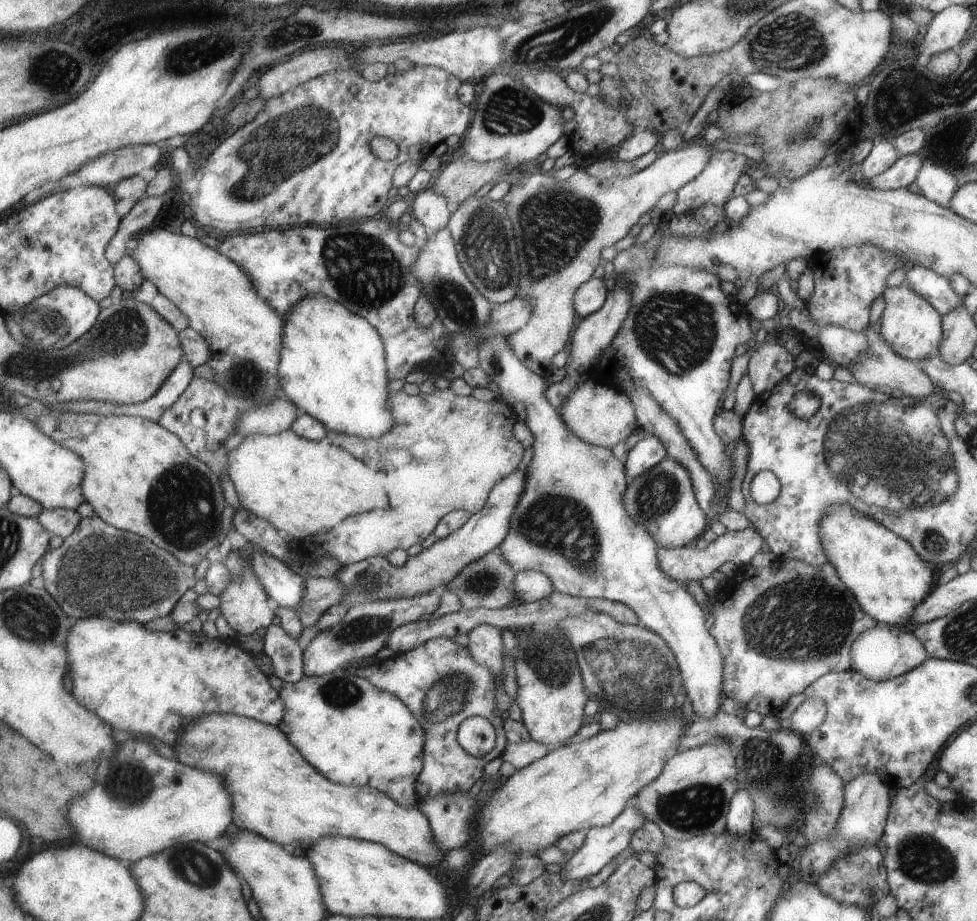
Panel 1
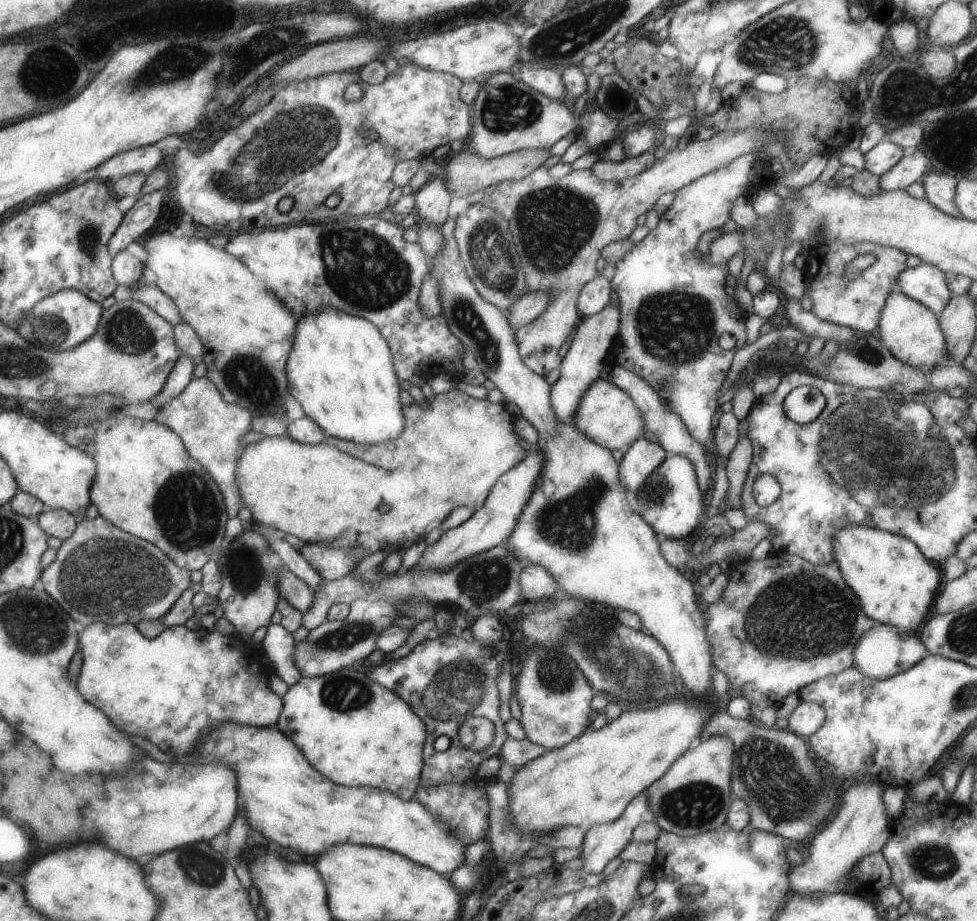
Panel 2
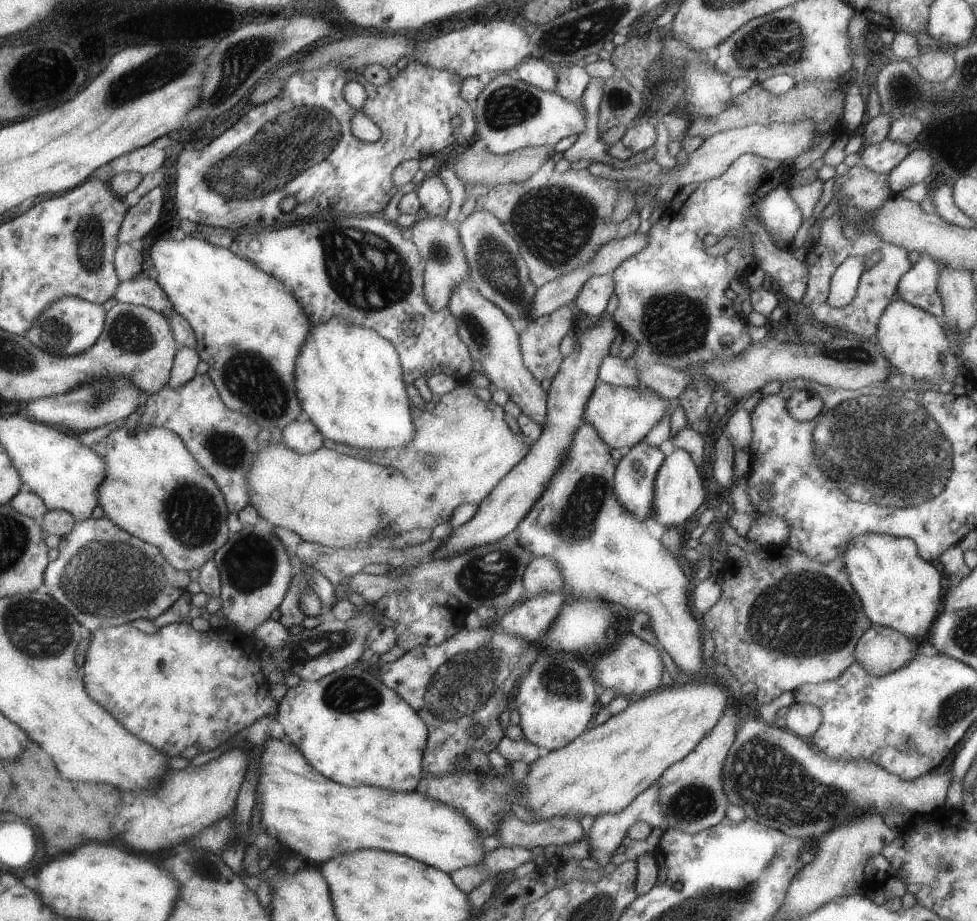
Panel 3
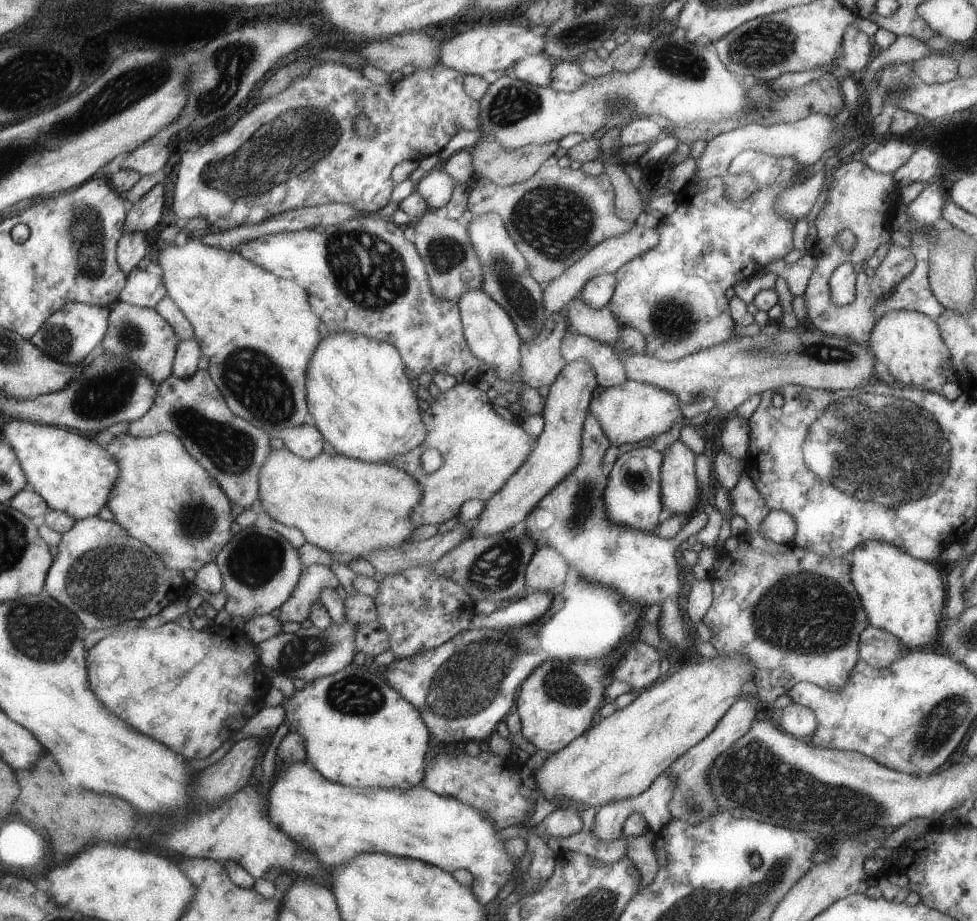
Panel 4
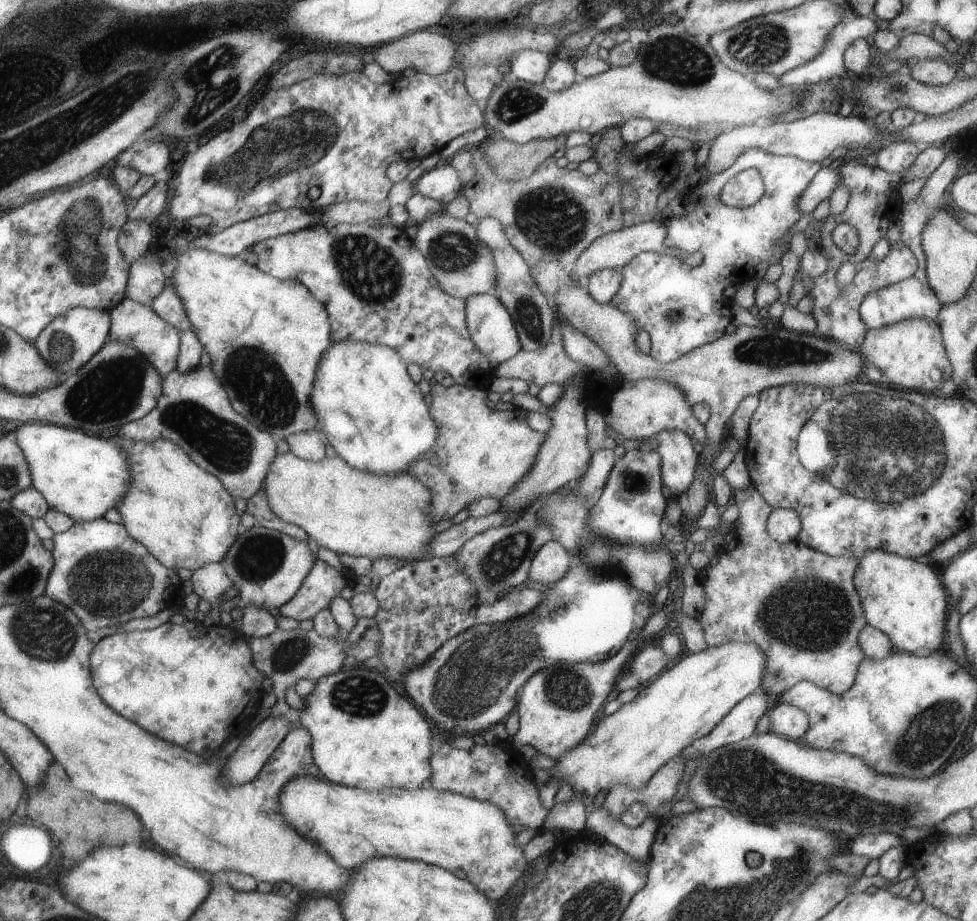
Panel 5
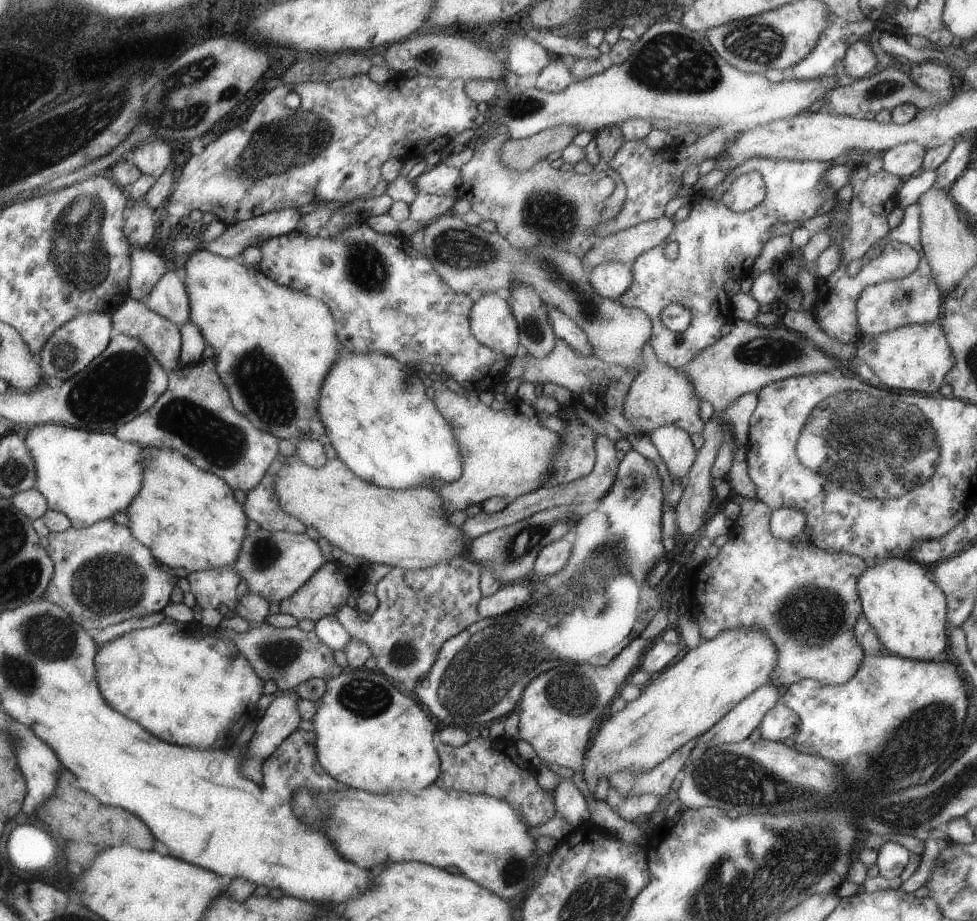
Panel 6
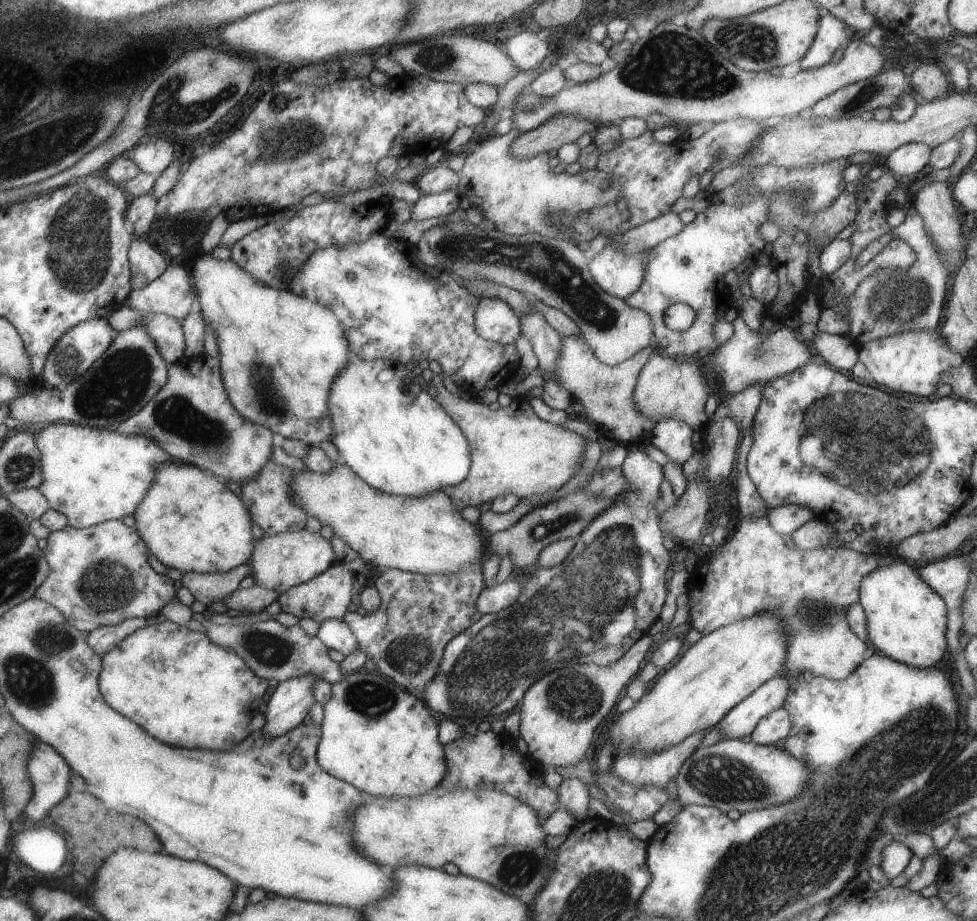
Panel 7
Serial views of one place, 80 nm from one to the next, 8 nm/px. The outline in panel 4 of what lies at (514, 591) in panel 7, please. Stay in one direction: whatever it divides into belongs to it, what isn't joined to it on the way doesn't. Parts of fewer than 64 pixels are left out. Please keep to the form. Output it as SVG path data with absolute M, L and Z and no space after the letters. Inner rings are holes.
M532 591L525 596L502 603L488 615L473 613L469 624L471 629L521 629L538 623L550 609L551 594Z

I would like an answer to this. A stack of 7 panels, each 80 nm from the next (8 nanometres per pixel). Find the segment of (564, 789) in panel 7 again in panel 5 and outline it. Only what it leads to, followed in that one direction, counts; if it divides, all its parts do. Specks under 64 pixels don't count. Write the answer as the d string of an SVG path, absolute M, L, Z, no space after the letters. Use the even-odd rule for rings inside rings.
M577 795L563 803L555 804L545 818L542 830L546 830L547 826L553 830L576 831L582 830L586 823L585 806L582 799Z

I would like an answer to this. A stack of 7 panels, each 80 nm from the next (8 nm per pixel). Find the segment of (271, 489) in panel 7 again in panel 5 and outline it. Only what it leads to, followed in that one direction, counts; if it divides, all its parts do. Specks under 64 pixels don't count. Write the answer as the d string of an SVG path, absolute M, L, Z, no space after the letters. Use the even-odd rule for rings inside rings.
M259 488L251 498L247 498L245 513L253 517L255 524L265 529L272 529L281 532L281 534L287 534L287 536L295 538L295 541L306 542L308 539L307 534L299 526L288 524L275 517L275 514L269 510L267 494L263 488Z

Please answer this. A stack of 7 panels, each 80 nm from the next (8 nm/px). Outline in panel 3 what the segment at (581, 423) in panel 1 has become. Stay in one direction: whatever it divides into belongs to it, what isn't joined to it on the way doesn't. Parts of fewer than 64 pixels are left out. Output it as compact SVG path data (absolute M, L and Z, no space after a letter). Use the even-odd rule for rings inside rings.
M597 380L583 409L583 423L590 424L599 438L610 448L632 447L650 428L657 424L668 405L667 399L645 388L643 391L631 387L616 387Z

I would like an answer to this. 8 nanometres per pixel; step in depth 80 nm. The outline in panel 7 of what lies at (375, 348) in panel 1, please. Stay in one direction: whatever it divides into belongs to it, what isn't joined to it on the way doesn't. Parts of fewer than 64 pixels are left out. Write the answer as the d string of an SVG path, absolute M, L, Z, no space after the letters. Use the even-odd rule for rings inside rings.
M352 357L331 381L327 397L332 433L330 441L345 463L369 486L400 497L420 497L455 486L467 476L469 445L463 433L439 403L427 394L426 381L415 370L385 359L361 360Z

